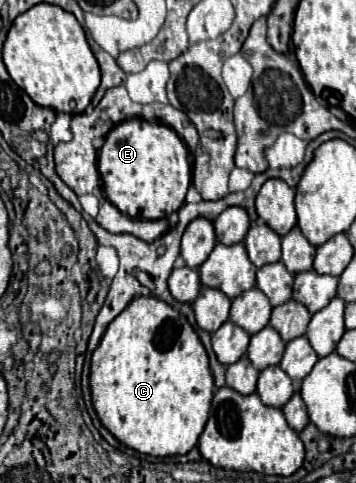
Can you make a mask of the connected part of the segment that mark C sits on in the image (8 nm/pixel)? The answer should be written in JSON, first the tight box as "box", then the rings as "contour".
{"box":[91,298,213,458],"contour":[[[135,298],[107,328],[101,344],[91,358],[91,394],[93,406],[101,424],[125,446],[157,458],[187,454],[197,446],[197,440],[209,418],[213,398],[213,374],[209,370],[207,352],[187,322],[177,310],[157,298]]]}

